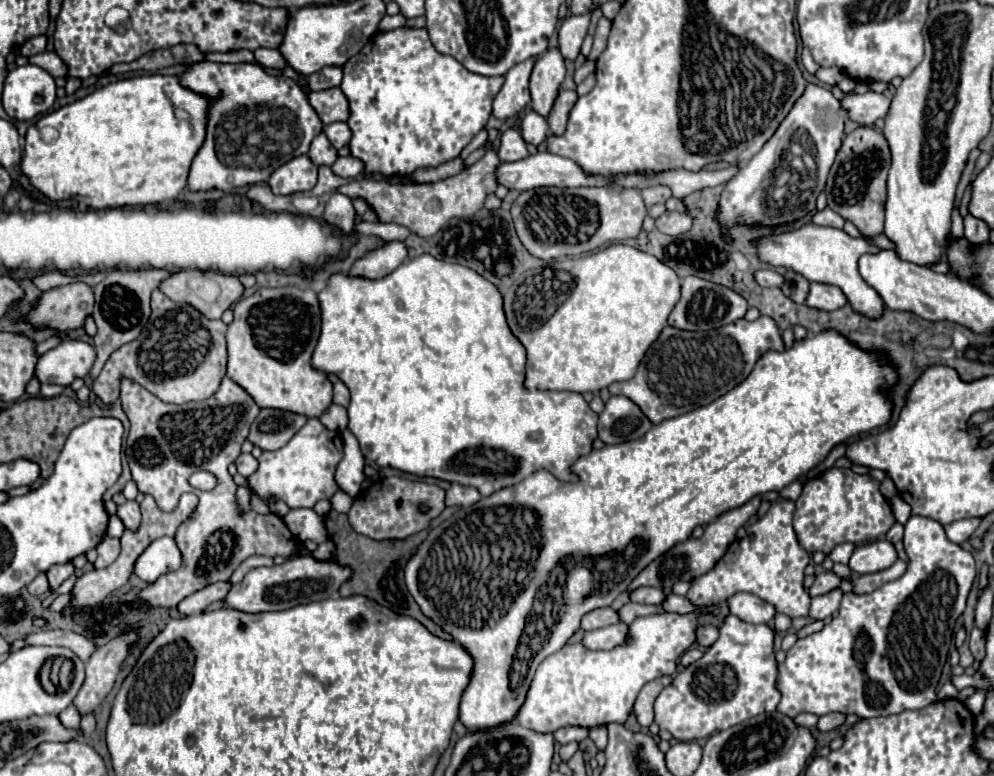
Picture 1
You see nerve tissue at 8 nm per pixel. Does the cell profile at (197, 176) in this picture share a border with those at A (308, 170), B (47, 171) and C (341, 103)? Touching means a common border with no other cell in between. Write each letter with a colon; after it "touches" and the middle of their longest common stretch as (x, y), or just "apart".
A: touches (284, 163)
B: touches (205, 125)
C: touches (314, 109)

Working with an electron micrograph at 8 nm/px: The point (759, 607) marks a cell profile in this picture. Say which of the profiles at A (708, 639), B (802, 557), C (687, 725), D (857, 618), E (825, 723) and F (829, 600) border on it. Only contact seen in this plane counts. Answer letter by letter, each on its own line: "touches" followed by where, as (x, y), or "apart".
A: apart
B: touches (755, 595)
C: touches (746, 621)
D: apart
E: apart
F: apart

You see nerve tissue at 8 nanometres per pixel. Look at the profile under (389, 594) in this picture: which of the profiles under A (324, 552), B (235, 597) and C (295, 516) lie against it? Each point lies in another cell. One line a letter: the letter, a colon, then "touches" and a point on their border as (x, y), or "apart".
A: touches (335, 545)
B: touches (348, 577)
C: touches (325, 527)

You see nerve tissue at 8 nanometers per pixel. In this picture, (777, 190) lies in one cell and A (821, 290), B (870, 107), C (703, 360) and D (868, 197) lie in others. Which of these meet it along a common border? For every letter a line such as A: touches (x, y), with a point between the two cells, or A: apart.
A: apart
B: touches (846, 108)
C: apart
D: touches (833, 161)

